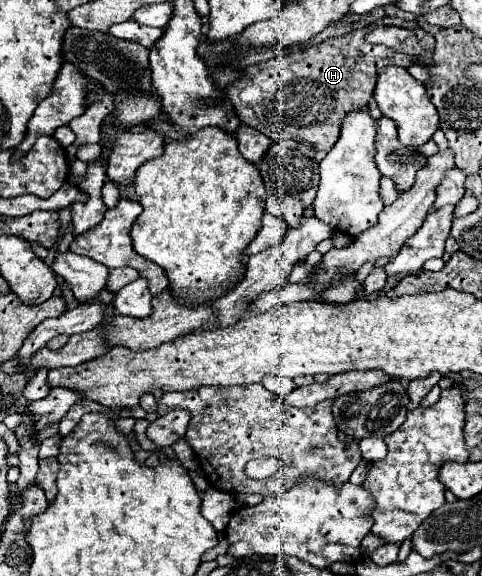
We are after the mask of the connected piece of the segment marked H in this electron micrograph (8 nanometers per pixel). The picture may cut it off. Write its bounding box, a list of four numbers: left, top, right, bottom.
[227,30,403,152]

